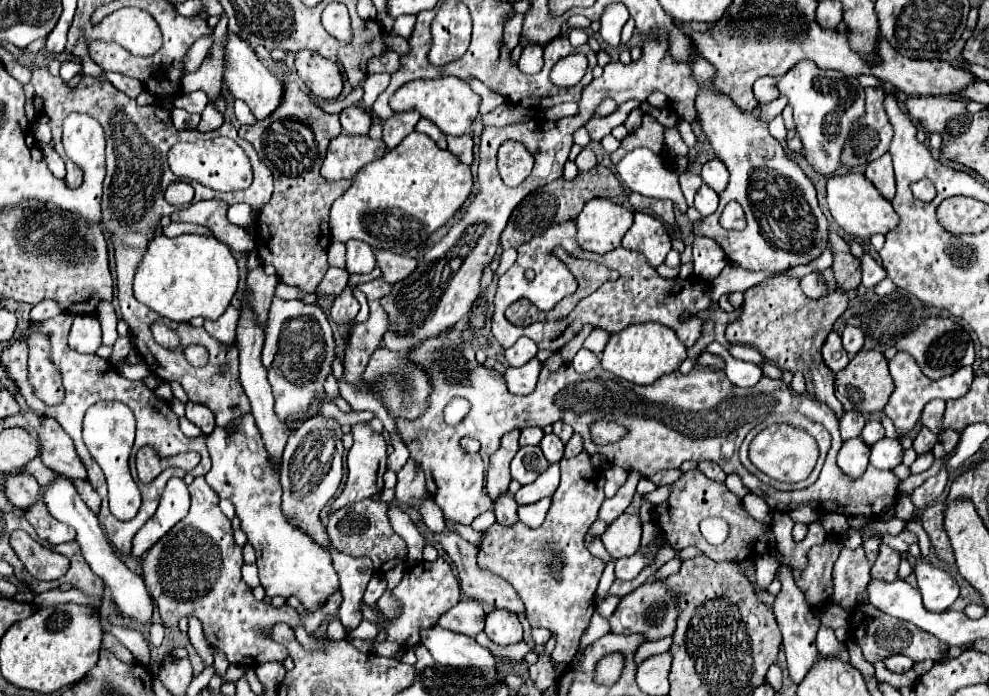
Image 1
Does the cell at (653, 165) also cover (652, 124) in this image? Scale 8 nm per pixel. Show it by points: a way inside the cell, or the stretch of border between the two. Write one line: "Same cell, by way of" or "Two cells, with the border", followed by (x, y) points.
Two cells, with the border (615, 165), (628, 153), (639, 148), (649, 149), (656, 155), (664, 157)

